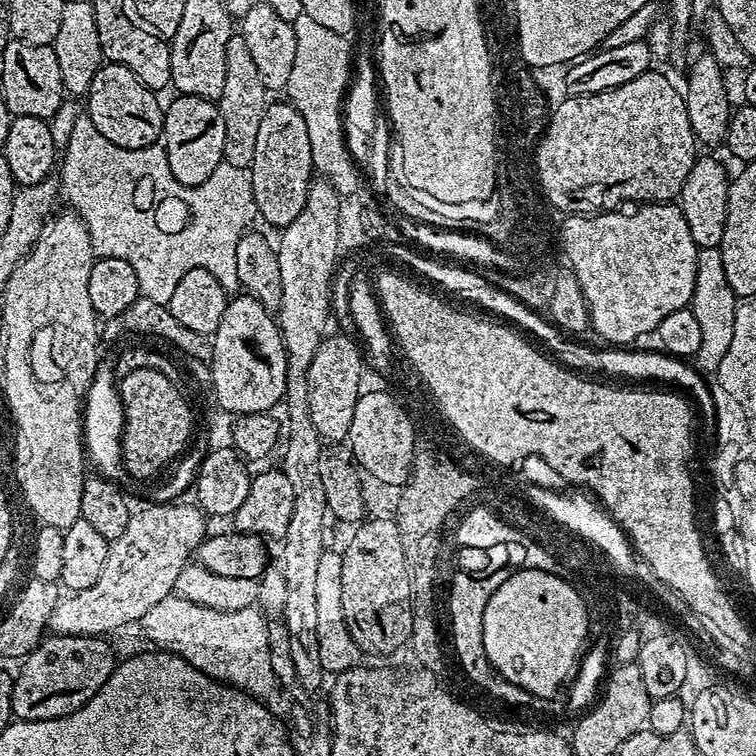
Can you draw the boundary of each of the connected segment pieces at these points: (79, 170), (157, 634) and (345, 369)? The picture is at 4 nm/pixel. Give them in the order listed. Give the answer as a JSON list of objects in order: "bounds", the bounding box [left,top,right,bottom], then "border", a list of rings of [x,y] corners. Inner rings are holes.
[{"bounds":[58,114,258,305],"border":[[[80,114],[80,117],[73,122],[72,129],[68,132],[68,145],[65,148],[63,145],[62,159],[58,164],[58,174],[59,170],[60,188],[64,191],[65,198],[72,203],[69,204],[71,211],[75,212],[80,217],[81,222],[84,223],[90,236],[93,253],[97,257],[122,258],[122,262],[130,262],[134,274],[138,274],[138,286],[140,287],[141,297],[156,303],[168,305],[170,294],[174,294],[174,286],[178,286],[178,278],[182,278],[182,274],[186,274],[195,268],[210,270],[210,274],[214,274],[214,278],[218,278],[218,282],[224,288],[225,292],[236,294],[241,291],[241,286],[238,282],[238,262],[234,259],[234,250],[238,248],[238,238],[244,232],[249,231],[251,224],[248,223],[252,219],[255,221],[258,216],[256,203],[254,202],[252,174],[249,169],[223,163],[218,166],[218,170],[214,170],[214,174],[210,174],[210,178],[206,178],[206,182],[202,182],[198,186],[182,186],[182,182],[178,182],[178,178],[174,178],[174,174],[170,174],[170,162],[159,143],[154,143],[138,150],[114,146],[114,142],[102,138],[102,134],[98,134],[98,130],[94,130],[94,122],[90,122],[87,115]]]},{"bounds":[138,594,278,702],"border":[[[173,594],[150,606],[138,621],[138,628],[147,643],[148,640],[152,643],[149,645],[173,652],[190,662],[190,666],[202,670],[202,674],[266,702],[273,693],[278,675],[272,668],[267,624],[265,613],[256,606],[238,610],[211,609]]]},{"bounds":[306,335,364,443],"border":[[[327,335],[319,344],[306,372],[309,418],[318,435],[327,443],[347,439],[357,398],[362,394],[360,380],[364,356],[357,341],[353,340],[346,336]]]}]

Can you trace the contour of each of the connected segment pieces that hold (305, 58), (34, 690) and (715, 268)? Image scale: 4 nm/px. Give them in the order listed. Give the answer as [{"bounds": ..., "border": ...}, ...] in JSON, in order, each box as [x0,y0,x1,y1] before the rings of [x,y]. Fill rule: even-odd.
[{"bounds":[286,15,362,197],"border":[[[306,15],[298,17],[291,26],[296,39],[296,49],[286,95],[306,122],[306,134],[310,134],[313,169],[329,182],[341,197],[354,195],[361,191],[362,176],[356,161],[348,152],[342,123],[342,105],[350,84],[349,41],[334,34],[334,30],[326,30],[326,26],[321,26],[319,22],[314,22],[314,18]]]},{"bounds":[12,635,118,720],"border":[[[45,635],[39,646],[29,656],[23,657],[20,673],[15,673],[12,682],[13,717],[16,720],[56,720],[60,716],[69,716],[102,690],[117,663],[118,656],[107,639]]]},{"bounds":[690,248,738,374],"border":[[[701,248],[698,251],[698,270],[694,278],[694,294],[690,307],[694,318],[698,318],[698,331],[702,334],[702,342],[698,345],[698,354],[694,358],[695,367],[701,373],[715,374],[734,339],[734,318],[738,307],[738,297],[730,290],[730,282],[726,282],[726,270],[722,270],[722,254],[719,248]]]}]

